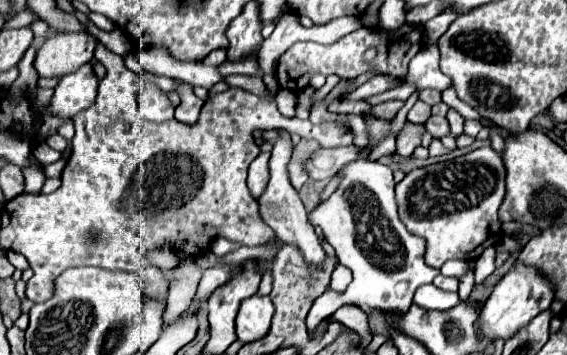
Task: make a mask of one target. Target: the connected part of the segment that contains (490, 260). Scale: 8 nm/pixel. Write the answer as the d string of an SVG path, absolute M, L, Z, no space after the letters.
M488 246L481 256L475 261L476 263L476 284L482 282L486 276L490 276L496 268L496 248Z

